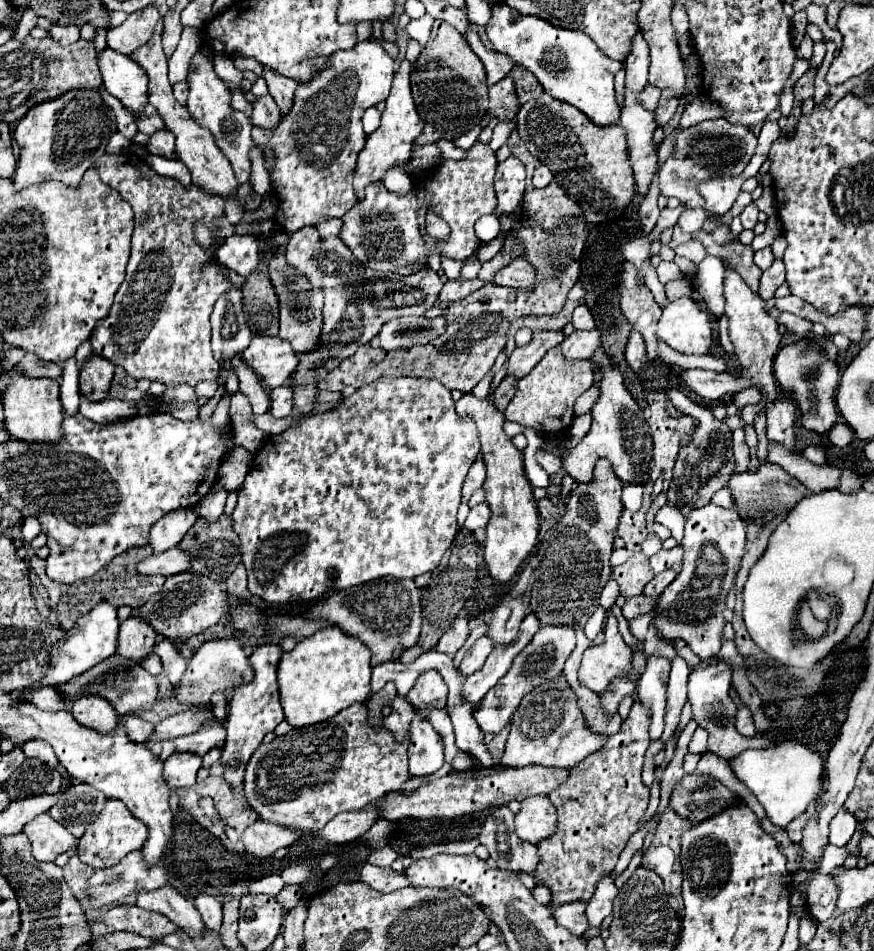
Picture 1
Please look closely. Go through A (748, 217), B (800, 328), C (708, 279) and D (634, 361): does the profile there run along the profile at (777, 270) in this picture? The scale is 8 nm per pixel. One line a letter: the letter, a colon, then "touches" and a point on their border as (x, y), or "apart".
A: apart
B: apart
C: apart
D: apart

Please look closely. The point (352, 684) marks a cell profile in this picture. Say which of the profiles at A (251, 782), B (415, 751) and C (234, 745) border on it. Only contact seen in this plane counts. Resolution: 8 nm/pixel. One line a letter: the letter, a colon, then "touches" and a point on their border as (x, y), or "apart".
A: touches (329, 718)
B: apart
C: touches (278, 686)

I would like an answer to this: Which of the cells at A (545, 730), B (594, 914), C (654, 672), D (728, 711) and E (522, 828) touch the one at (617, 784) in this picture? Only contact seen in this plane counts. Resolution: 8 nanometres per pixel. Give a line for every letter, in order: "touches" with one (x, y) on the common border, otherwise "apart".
A: touches (590, 754)
B: touches (596, 887)
C: touches (649, 715)
D: apart
E: touches (557, 820)

